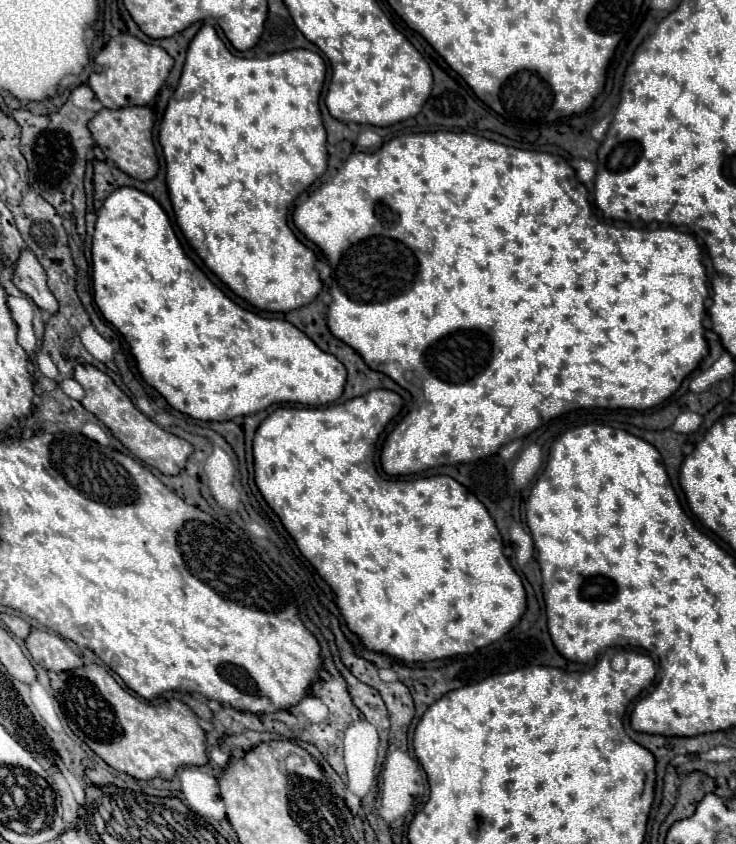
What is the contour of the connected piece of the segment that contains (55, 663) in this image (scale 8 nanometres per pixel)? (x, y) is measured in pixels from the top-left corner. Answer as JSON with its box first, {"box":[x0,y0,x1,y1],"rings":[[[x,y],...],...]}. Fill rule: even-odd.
{"box":[26,628,82,672],"rings":[[[32,628],[26,638],[26,646],[32,658],[46,670],[64,672],[64,670],[82,666],[80,656],[56,634],[48,634],[44,630]]]}

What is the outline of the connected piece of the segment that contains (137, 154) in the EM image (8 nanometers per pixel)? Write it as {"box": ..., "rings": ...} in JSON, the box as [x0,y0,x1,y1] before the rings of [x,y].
{"box":[88,106,158,180],"rings":[[[140,106],[120,108],[120,110],[102,108],[88,122],[88,130],[90,130],[96,146],[122,172],[126,172],[128,176],[132,176],[136,180],[152,180],[158,172],[158,158],[156,158],[156,148],[152,142],[152,128],[154,128],[154,114],[146,106],[142,106],[142,108]]]}

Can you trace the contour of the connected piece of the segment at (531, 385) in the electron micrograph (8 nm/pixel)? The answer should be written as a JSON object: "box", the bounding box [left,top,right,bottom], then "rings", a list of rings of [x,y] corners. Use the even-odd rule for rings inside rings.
{"box":[292,132,708,477],"rings":[[[468,132],[398,136],[372,154],[352,154],[328,184],[320,186],[294,210],[292,220],[294,226],[324,252],[332,266],[332,302],[326,314],[332,336],[358,352],[370,370],[390,376],[412,394],[414,408],[388,434],[380,452],[382,470],[389,477],[409,476],[436,466],[454,466],[492,456],[500,446],[536,430],[540,417],[548,422],[578,408],[610,406],[646,410],[656,407],[678,390],[682,380],[708,354],[702,326],[708,288],[704,264],[700,262],[702,252],[696,240],[674,228],[616,228],[598,220],[592,214],[588,190],[576,180],[576,172],[564,158],[554,154],[516,150]],[[406,372],[410,372],[416,382],[410,382]]]}

